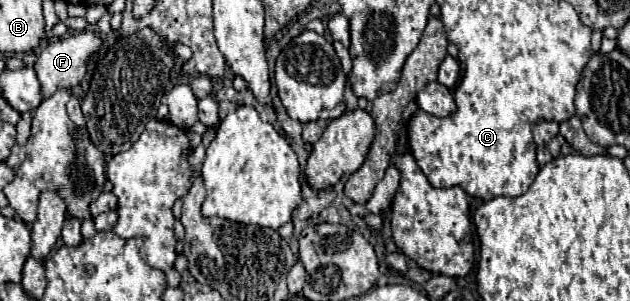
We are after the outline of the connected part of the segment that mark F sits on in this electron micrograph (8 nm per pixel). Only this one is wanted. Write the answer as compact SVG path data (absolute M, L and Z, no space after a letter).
M81 31L81 33L75 33L75 35L69 35L69 37L63 37L63 39L57 39L57 41L51 41L39 55L37 63L35 63L35 71L37 71L37 77L41 81L41 87L43 87L43 97L51 97L57 89L71 89L75 85L79 85L85 77L85 71L87 71L87 63L91 59L91 55L95 51L99 51L103 45L101 37L95 33L95 31Z

